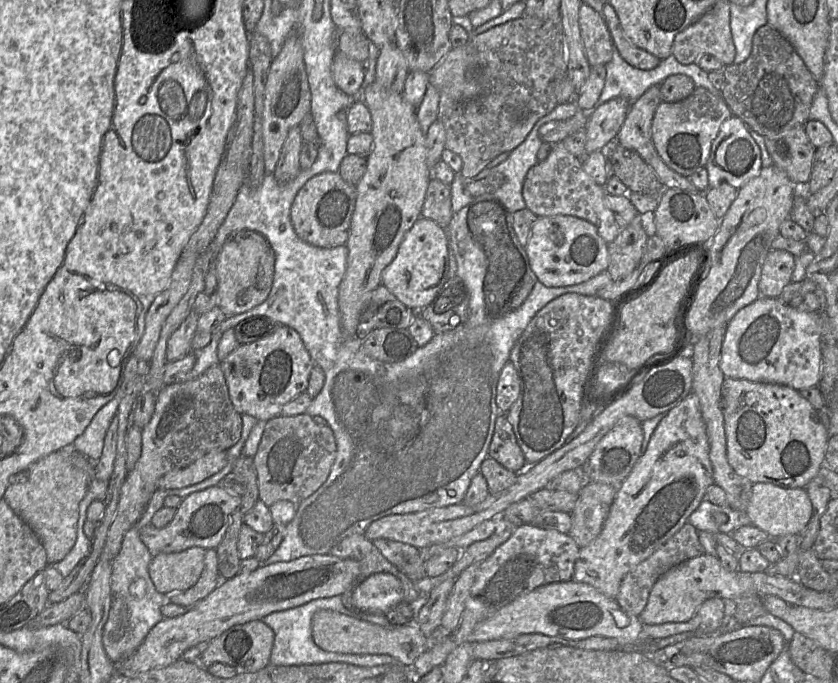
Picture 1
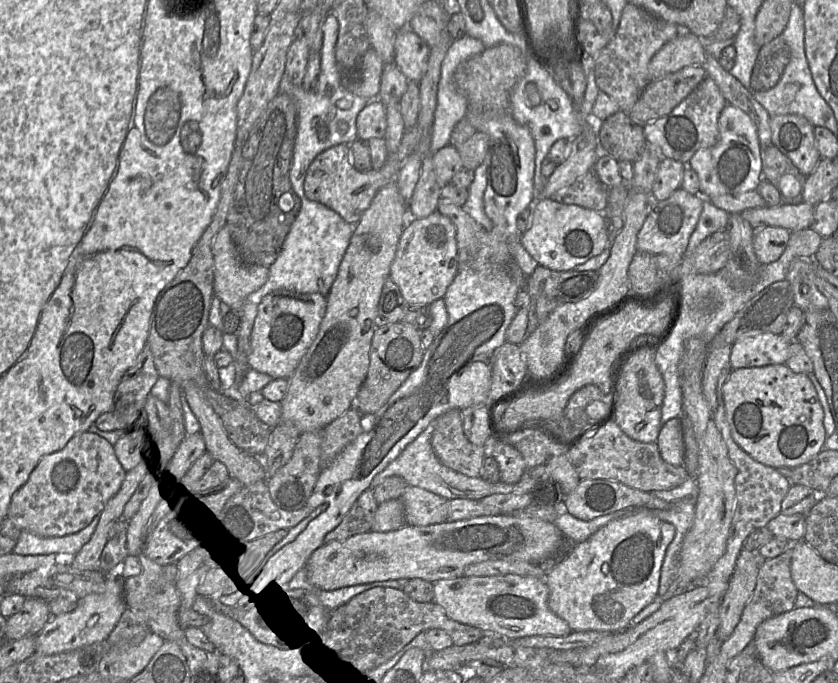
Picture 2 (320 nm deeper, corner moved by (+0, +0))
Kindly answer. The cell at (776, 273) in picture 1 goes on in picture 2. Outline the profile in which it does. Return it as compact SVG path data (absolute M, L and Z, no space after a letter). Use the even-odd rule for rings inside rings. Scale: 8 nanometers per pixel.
M766 226L754 230L753 249L761 265L775 262L788 246L791 232L782 227Z

